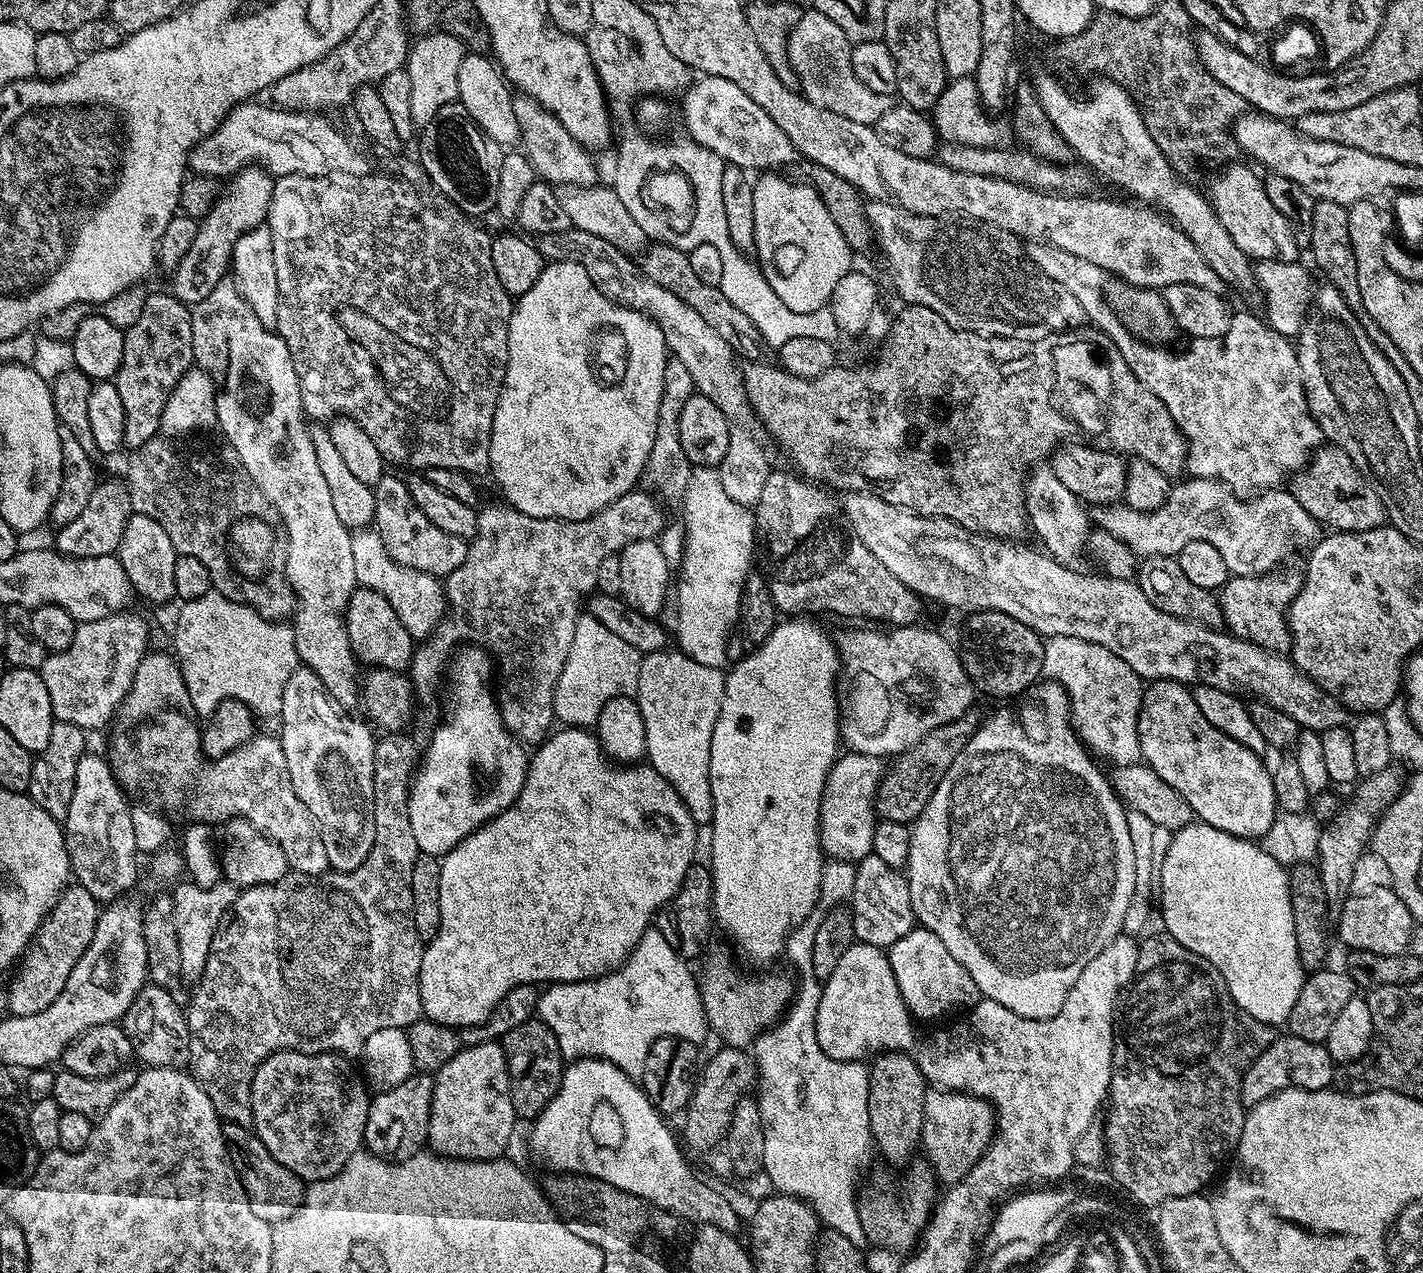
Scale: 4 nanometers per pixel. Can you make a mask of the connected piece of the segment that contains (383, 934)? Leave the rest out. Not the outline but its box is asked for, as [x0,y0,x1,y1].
[186,734,426,1125]

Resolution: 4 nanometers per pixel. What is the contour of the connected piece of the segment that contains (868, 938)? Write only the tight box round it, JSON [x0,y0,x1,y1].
[850,854,917,950]

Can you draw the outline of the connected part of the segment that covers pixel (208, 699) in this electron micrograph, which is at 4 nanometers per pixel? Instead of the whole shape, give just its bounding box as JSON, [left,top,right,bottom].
[172,590,298,718]

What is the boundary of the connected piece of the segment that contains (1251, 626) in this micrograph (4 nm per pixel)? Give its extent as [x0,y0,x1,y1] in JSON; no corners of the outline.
[1218,575,1301,654]

